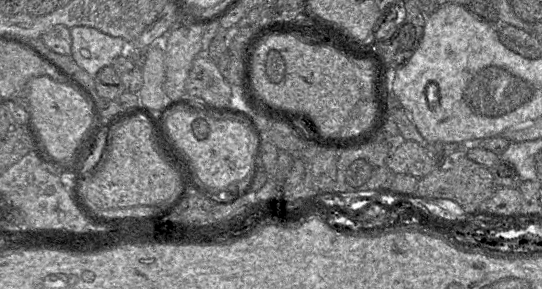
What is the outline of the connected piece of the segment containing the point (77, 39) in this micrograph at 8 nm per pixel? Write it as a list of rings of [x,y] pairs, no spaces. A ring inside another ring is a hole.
[[[89,26],[70,28],[71,56],[79,67],[95,76],[105,66],[112,66],[121,54],[126,54],[128,42]]]

